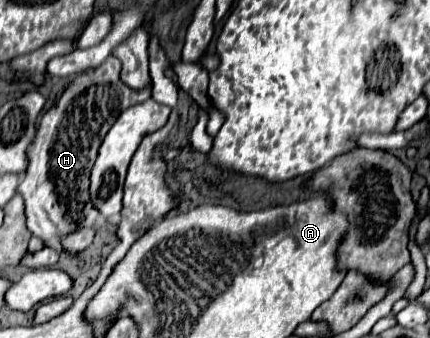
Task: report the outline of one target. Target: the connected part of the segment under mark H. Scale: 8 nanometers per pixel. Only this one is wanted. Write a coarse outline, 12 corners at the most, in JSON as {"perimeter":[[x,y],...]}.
{"perimeter":[[113,57],[41,115],[19,183],[27,229],[61,257],[123,109]]}

